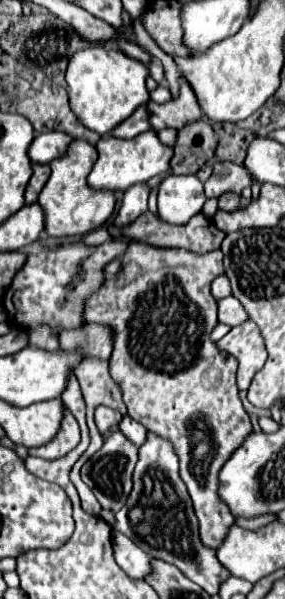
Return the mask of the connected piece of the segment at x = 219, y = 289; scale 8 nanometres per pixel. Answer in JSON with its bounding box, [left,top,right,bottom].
[211,274,231,300]

